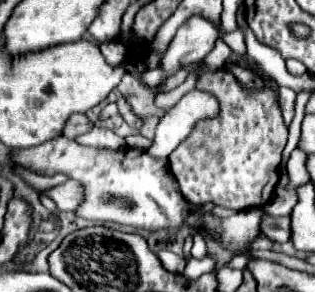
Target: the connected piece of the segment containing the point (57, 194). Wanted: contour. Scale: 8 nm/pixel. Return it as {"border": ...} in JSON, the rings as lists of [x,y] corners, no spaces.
{"border":[[[68,180],[66,184],[48,190],[48,196],[56,202],[58,210],[62,210],[62,212],[76,210],[84,202],[82,194],[84,194],[84,184],[78,180]]]}

